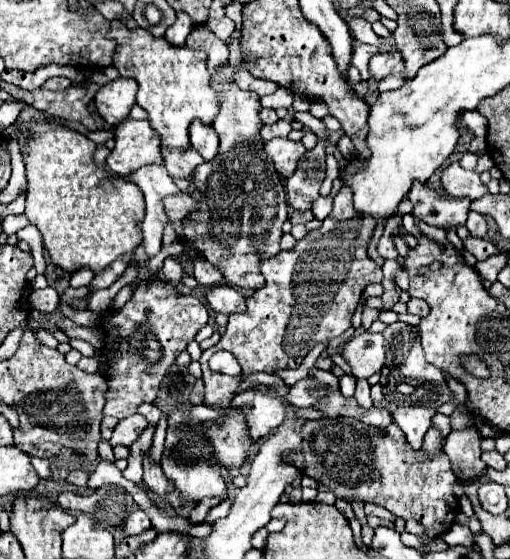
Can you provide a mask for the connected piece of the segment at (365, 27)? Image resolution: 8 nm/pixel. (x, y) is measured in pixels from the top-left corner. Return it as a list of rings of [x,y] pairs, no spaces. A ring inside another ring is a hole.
[[[351,17],[349,19],[349,29],[351,29],[351,33],[357,41],[369,43],[369,45],[379,45],[379,37],[373,33],[371,23],[365,21],[363,17]]]

